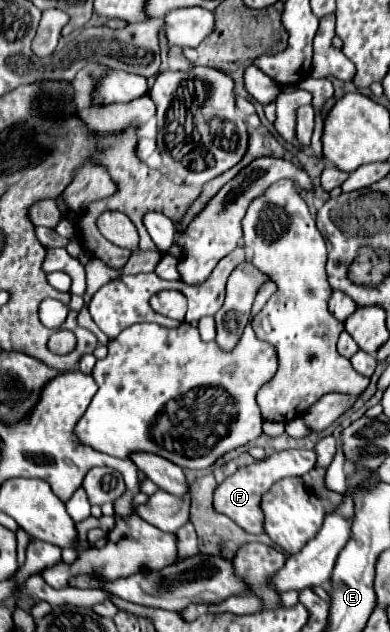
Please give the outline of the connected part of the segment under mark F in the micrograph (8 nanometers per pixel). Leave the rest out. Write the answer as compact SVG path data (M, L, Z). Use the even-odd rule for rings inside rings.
M288 449L288 451L278 451L262 461L256 461L248 467L238 469L234 475L226 477L216 489L214 489L214 509L228 516L246 533L250 535L260 535L264 533L264 515L260 509L260 499L262 493L266 493L272 483L276 483L282 477L288 475L304 475L316 465L316 451L302 451L302 449Z

